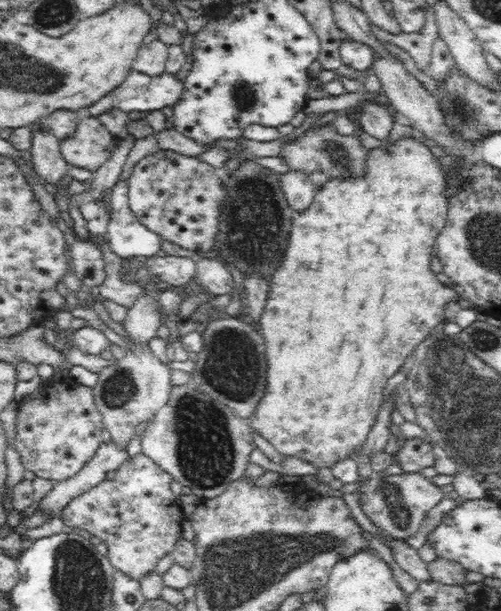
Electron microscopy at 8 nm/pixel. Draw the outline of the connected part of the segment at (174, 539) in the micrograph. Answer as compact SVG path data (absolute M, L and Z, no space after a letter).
M138 454L122 464L114 472L113 480L103 481L100 485L90 488L87 494L73 499L64 510L60 519L69 527L80 532L90 532L92 536L100 537L108 549L108 558L116 570L122 570L129 576L140 580L152 575L157 562L164 556L172 554L174 545L182 540L180 524L184 520L179 506L179 500L170 489L172 478L163 472L150 458Z

